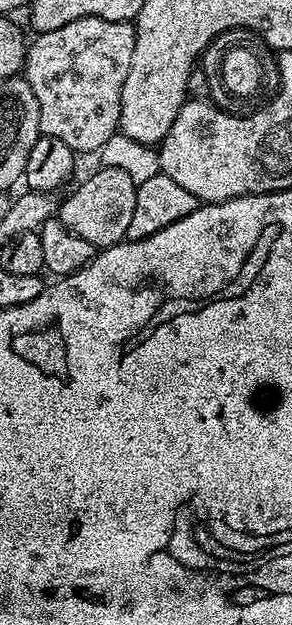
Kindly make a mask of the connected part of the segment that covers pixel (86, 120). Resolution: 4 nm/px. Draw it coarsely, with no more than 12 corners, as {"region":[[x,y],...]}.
{"region":[[130,21],[32,37],[44,135],[97,154],[135,68]]}

